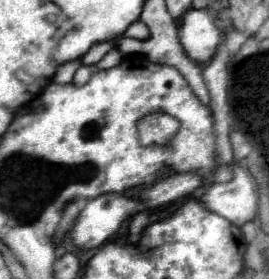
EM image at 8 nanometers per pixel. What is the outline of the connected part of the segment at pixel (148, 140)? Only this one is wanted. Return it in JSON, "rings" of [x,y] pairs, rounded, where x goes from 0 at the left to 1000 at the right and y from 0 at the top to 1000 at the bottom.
{"rings":[[[550,405],[513,434],[513,491],[528,520],[625,520],[662,462],[662,427],[625,405]]]}

